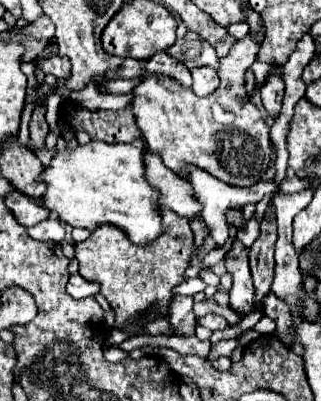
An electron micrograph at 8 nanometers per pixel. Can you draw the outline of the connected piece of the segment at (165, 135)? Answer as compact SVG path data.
M252 31L238 39L230 53L219 60L220 85L208 97L198 97L190 87L178 87L178 83L170 83L170 79L158 79L156 75L144 73L142 83L134 89L130 107L148 151L158 153L164 165L174 173L182 173L182 167L194 165L234 187L258 183L270 163L270 127L250 99L246 103L236 101L246 93L244 71L256 61L258 49L260 41L252 37Z

